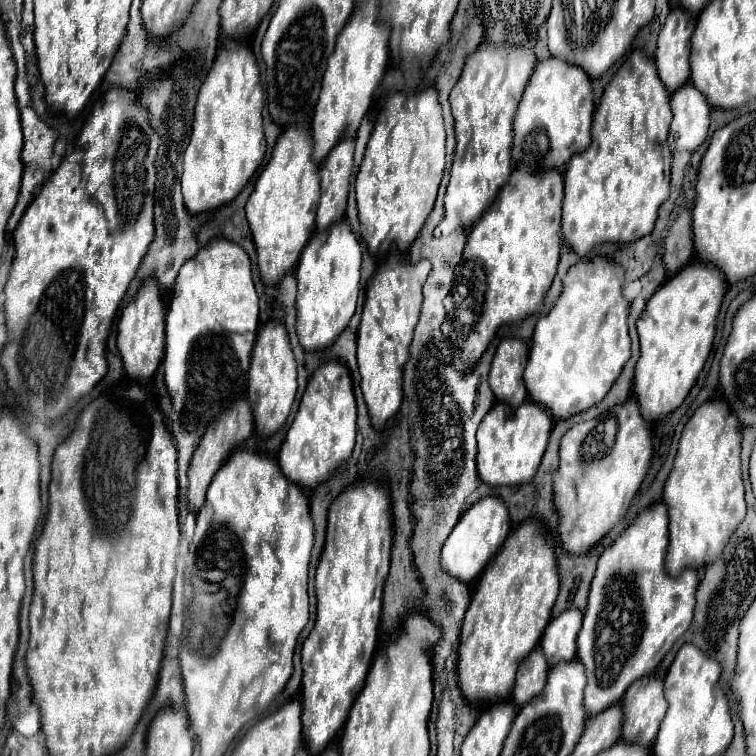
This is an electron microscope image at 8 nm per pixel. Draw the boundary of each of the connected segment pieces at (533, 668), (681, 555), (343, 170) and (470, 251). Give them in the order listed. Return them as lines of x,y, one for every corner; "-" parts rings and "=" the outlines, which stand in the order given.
535,647
517,671
517,683
513,687
513,699
519,707
543,691
545,681
547,681
547,671
549,671
549,665
547,665
545,655
543,655
541,647
=
721,399
695,409
687,421
673,469
665,483
663,501
669,507
667,573
679,575
687,567
705,567
717,559
731,533
745,517
745,489
741,481
741,427
737,415
=
341,139
327,155
321,169
321,201
317,209
317,231
325,231
331,223
345,217
349,177
353,171
355,139
=
525,167
521,169
515,169
509,177
509,183
501,189
501,193
497,195
497,199
493,201
493,205
485,211
485,215
471,227
469,231
469,237
467,237
467,245
465,245
465,251
463,251
463,259
461,263
457,265
457,271
455,271
455,283
451,287
451,293
447,295
445,299
445,311
447,311
447,319
443,323
443,335
449,343
449,347
453,349
453,359
455,359
455,365
459,369
469,369
473,367
479,357
483,355
483,351
487,349
489,341
493,339
495,331
499,329
504,323
513,323
514,325
520,324
527,315
535,313
537,309
541,309
541,303
543,303
543,297
547,293
547,289
551,287
553,283
553,277
555,277
555,271
557,271
557,261
559,261
559,251
561,251
561,201
563,201
563,175
553,169
553,171
541,171
541,173
531,173
527,171

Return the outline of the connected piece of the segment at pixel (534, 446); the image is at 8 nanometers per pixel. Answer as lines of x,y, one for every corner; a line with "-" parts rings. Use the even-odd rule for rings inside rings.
533,401
521,403
521,407
509,407
495,403
485,415
477,431
477,473
487,485
521,485
533,479
553,427
553,419
545,407

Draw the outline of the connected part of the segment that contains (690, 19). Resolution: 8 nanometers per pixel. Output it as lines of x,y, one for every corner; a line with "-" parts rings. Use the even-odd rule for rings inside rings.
681,7
673,9
659,33
655,65
661,81
673,93
689,79
689,39
695,31
697,17

